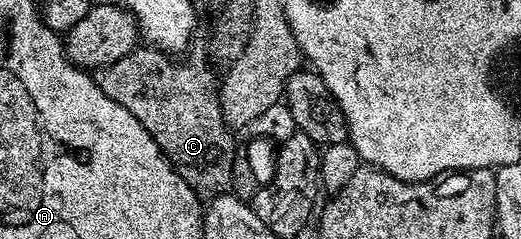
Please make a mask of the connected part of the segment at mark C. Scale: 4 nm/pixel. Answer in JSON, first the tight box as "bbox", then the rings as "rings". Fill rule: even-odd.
{"bbox":[97,45,236,201],"rings":[[[149,45],[135,46],[120,61],[116,61],[101,68],[97,76],[100,89],[116,105],[124,105],[144,129],[156,141],[162,155],[174,166],[174,172],[203,200],[209,201],[215,195],[224,195],[230,191],[232,181],[232,161],[236,154],[231,128],[226,126],[222,116],[222,106],[218,100],[219,84],[216,82],[215,72],[208,66],[207,60],[190,59],[187,63],[177,63],[177,58],[171,57],[167,52],[159,51],[157,47]]]}

